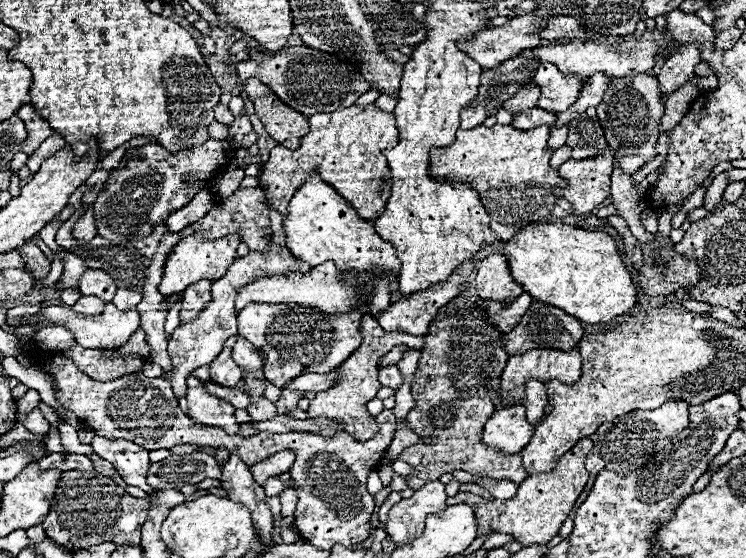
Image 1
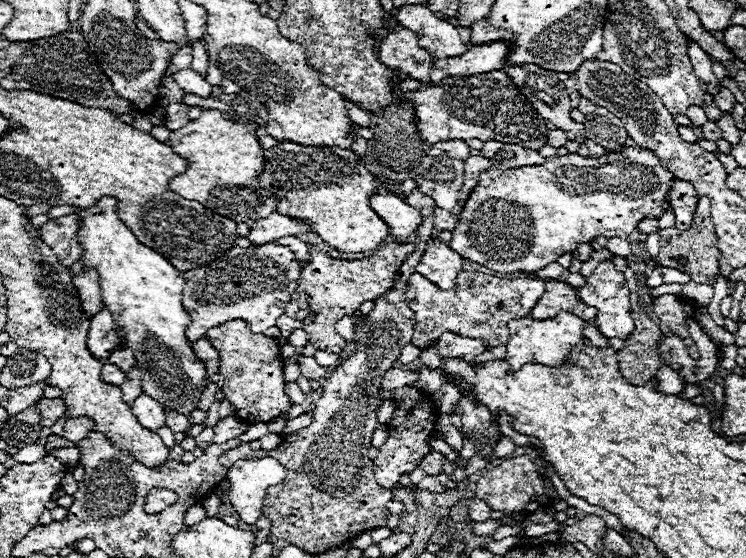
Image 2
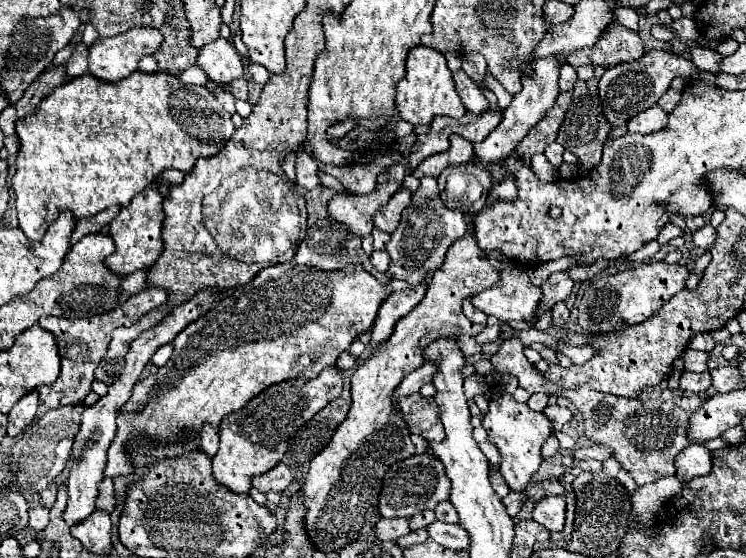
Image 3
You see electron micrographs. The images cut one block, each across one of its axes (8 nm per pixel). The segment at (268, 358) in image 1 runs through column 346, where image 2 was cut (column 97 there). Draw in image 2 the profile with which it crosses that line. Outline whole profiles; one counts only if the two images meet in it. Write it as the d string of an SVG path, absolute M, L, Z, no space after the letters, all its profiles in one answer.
M106 308L100 310L98 314L94 314L94 316L90 318L88 346L90 346L90 350L94 350L94 356L96 356L96 358L106 360L116 346L126 344L126 340L116 334L116 328L118 328L118 326L114 324L112 312L106 310Z

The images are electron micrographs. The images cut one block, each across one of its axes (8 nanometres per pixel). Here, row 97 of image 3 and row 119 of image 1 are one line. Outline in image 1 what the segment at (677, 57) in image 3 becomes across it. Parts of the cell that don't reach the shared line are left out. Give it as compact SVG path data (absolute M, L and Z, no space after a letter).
M630 74L630 78L614 78L606 98L596 108L604 134L608 138L608 148L616 152L620 168L634 176L652 158L656 158L656 142L660 134L660 118L664 116L664 100L656 76Z

